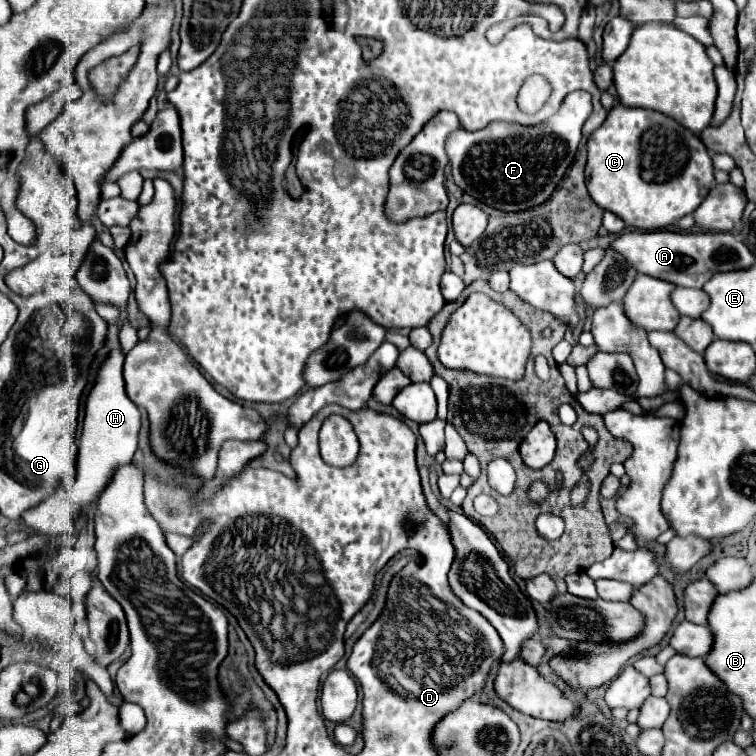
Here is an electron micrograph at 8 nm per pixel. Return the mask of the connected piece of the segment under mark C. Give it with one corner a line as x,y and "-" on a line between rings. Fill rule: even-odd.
616,102
604,124
588,138
586,182
600,208
614,212
628,226
660,230
700,206
714,186
714,166
702,140
674,118

